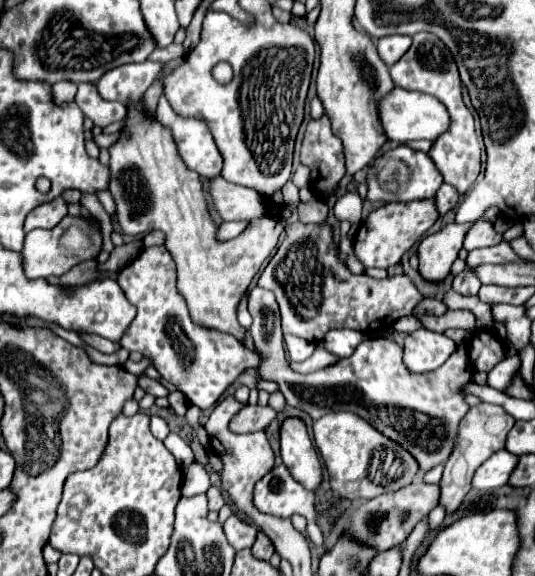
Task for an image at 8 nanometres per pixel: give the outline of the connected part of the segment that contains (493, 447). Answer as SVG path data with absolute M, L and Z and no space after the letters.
M478 403L478 405L470 407L468 413L460 419L456 445L452 449L452 457L448 457L448 461L444 463L444 473L442 473L442 481L440 481L440 503L448 509L448 513L458 509L464 495L470 491L470 481L472 481L474 471L492 453L504 449L506 435L512 429L514 421L516 419L510 413L506 413L500 405L494 405L494 403Z

